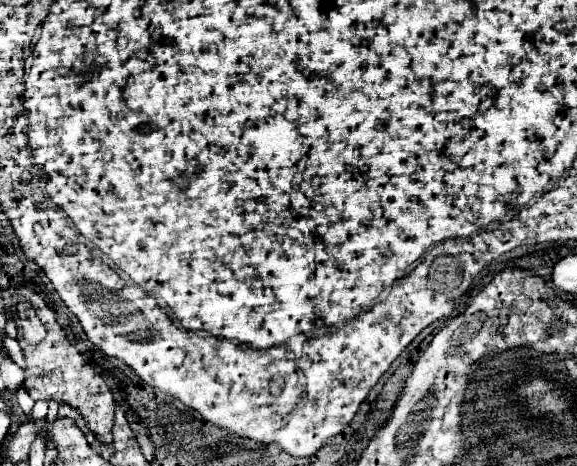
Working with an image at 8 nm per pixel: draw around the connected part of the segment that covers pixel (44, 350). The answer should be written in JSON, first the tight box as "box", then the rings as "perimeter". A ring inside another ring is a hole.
{"box":[24,334,114,444],"perimeter":[[[48,334],[38,346],[34,346],[34,358],[26,358],[28,370],[24,388],[34,400],[56,400],[58,404],[68,404],[76,408],[92,434],[98,436],[102,444],[112,444],[112,426],[114,426],[114,398],[108,390],[102,376],[94,372],[94,366],[84,360],[80,352],[60,334]]]}

